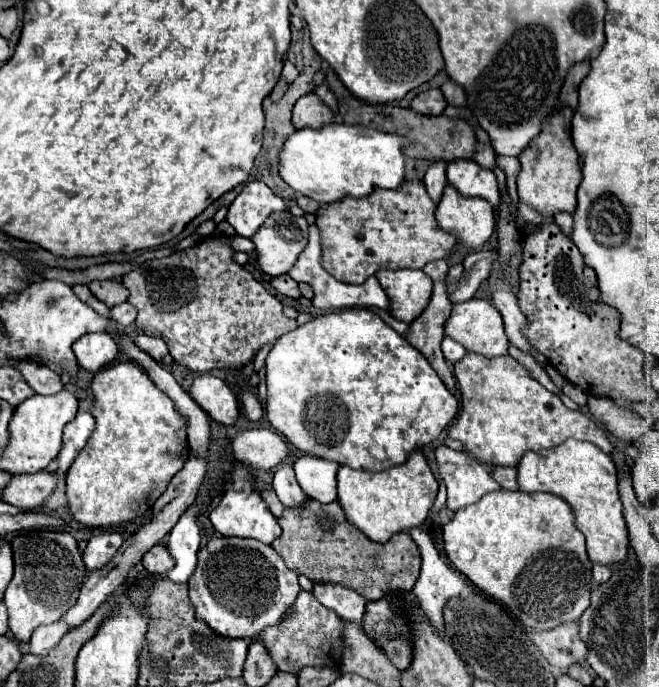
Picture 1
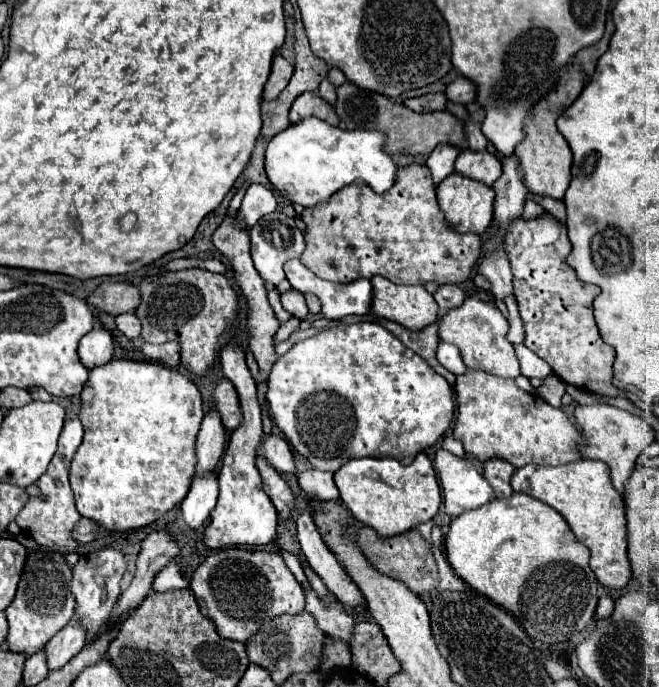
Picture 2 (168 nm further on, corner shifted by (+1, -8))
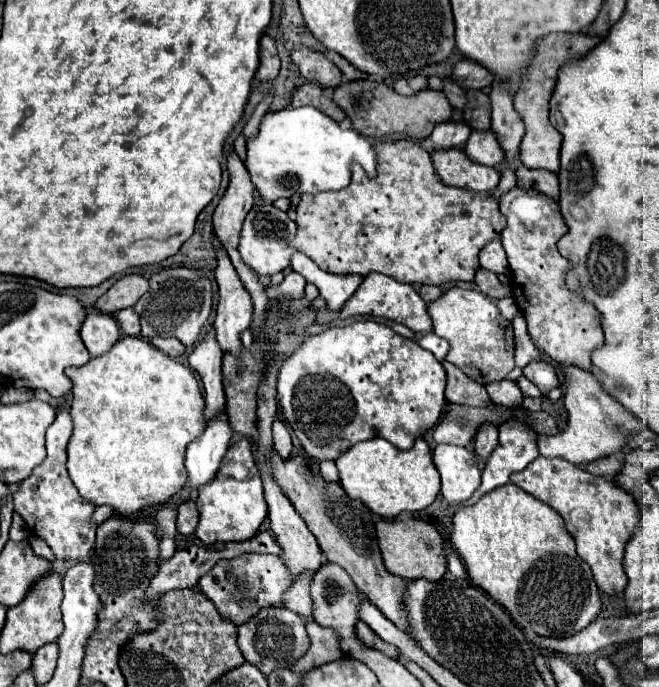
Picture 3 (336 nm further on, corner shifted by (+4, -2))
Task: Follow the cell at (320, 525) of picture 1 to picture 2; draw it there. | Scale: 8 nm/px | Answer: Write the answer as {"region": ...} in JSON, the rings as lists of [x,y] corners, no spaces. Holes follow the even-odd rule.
{"region":[[[359,526],[357,534],[359,534],[357,540],[359,540],[359,546],[361,546],[363,554],[367,556],[367,560],[371,562],[371,566],[375,570],[379,570],[381,574],[401,578],[401,582],[411,592],[415,592],[419,596],[433,592],[435,586],[439,584],[439,570],[437,570],[437,562],[433,558],[431,546],[427,544],[427,540],[417,530],[409,530],[405,534],[397,534],[397,536],[391,536],[391,538],[383,538],[373,528]]]}

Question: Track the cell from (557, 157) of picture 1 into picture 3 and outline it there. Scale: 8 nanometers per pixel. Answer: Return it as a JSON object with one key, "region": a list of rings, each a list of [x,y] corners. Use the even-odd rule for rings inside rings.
{"region":[[[552,34],[552,36],[546,36],[544,40],[540,40],[540,44],[536,44],[536,56],[534,56],[532,64],[528,66],[528,76],[524,76],[520,88],[514,96],[514,108],[526,126],[526,134],[520,144],[520,160],[526,168],[550,170],[550,172],[558,174],[562,134],[548,120],[548,104],[550,104],[552,92],[556,88],[558,70],[560,70],[560,66],[564,66],[570,60],[584,58],[598,42],[600,42],[600,38],[588,36],[588,34]]]}

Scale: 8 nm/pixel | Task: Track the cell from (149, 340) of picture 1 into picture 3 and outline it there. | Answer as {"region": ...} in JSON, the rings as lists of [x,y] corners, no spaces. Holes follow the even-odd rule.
{"region":[[[150,338],[148,340],[152,346],[156,346],[158,350],[162,350],[164,354],[168,354],[168,356],[180,356],[180,354],[184,354],[186,352],[186,348],[180,344],[180,340],[176,340],[176,338]]]}

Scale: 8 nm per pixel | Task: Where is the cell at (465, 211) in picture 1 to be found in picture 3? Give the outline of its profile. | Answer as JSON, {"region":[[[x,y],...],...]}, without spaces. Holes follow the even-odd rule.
{"region":[[[450,148],[448,152],[434,152],[432,162],[440,180],[446,186],[486,194],[492,192],[500,182],[500,174],[496,172],[496,168],[470,162],[462,152],[462,148]]]}

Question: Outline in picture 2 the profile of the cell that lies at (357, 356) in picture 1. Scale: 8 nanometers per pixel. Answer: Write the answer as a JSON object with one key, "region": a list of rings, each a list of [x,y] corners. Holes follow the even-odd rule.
{"region":[[[375,322],[335,326],[297,342],[287,354],[277,358],[269,374],[267,404],[273,422],[305,456],[313,468],[335,472],[349,458],[395,458],[411,464],[415,456],[433,446],[453,422],[453,390],[419,354],[403,346],[389,330]]]}

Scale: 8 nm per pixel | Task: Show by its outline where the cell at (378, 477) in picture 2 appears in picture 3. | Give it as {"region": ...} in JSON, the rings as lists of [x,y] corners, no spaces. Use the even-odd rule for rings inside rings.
{"region":[[[374,438],[374,440],[364,440],[354,444],[348,452],[344,452],[338,460],[336,460],[338,472],[340,472],[340,484],[342,488],[348,492],[348,496],[352,500],[364,500],[364,504],[378,516],[382,518],[396,518],[402,512],[418,512],[424,510],[426,506],[430,506],[438,492],[440,492],[440,474],[432,462],[432,454],[428,444],[424,442],[424,438],[418,438],[414,442],[414,446],[406,452],[394,448],[388,440],[382,438]]]}

